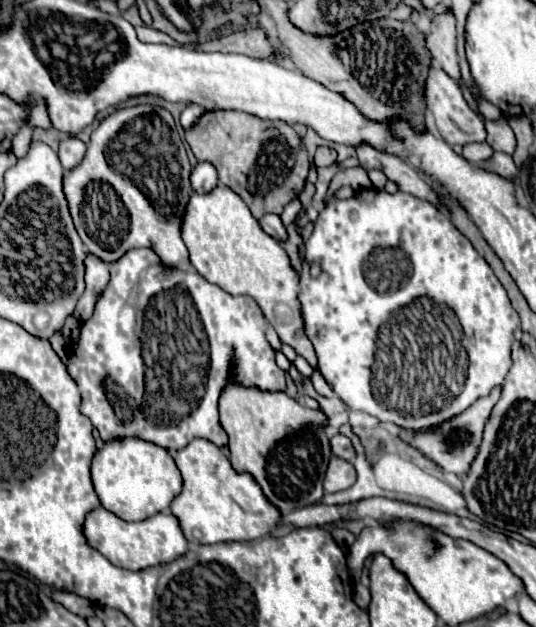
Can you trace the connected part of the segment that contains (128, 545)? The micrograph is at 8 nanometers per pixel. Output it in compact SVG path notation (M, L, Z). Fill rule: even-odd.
M98 506L86 514L84 520L84 536L86 542L104 554L112 564L126 568L126 570L140 570L156 564L166 564L182 556L188 548L186 538L178 526L178 520L170 512L158 512L140 522L126 522L106 508Z

